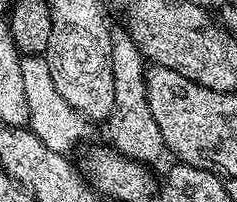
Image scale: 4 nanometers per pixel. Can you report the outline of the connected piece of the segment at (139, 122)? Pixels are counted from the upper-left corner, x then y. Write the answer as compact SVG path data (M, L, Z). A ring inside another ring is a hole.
M128 35L116 36L113 47L114 114L107 120L108 142L122 154L135 161L152 163L164 154L164 138L152 117L147 101L147 61Z

